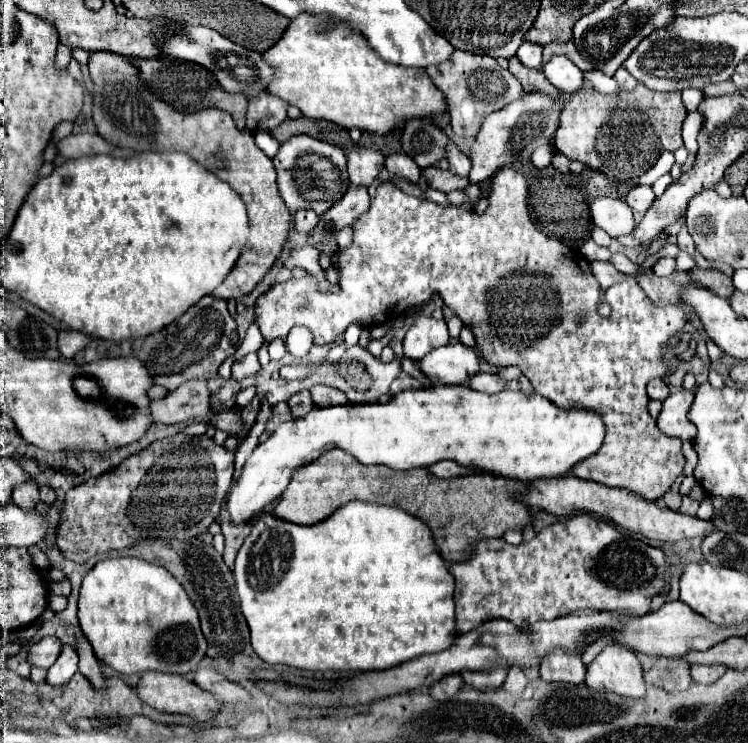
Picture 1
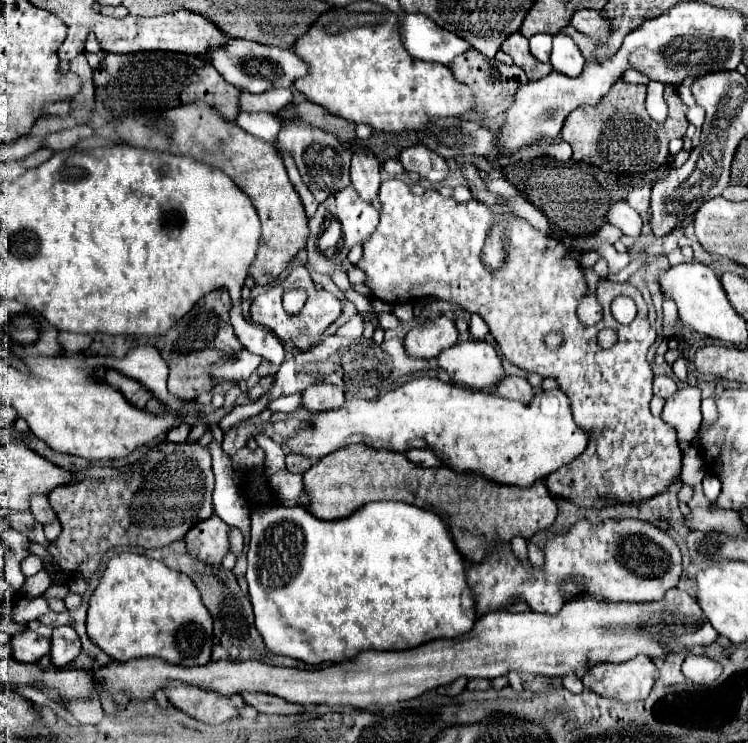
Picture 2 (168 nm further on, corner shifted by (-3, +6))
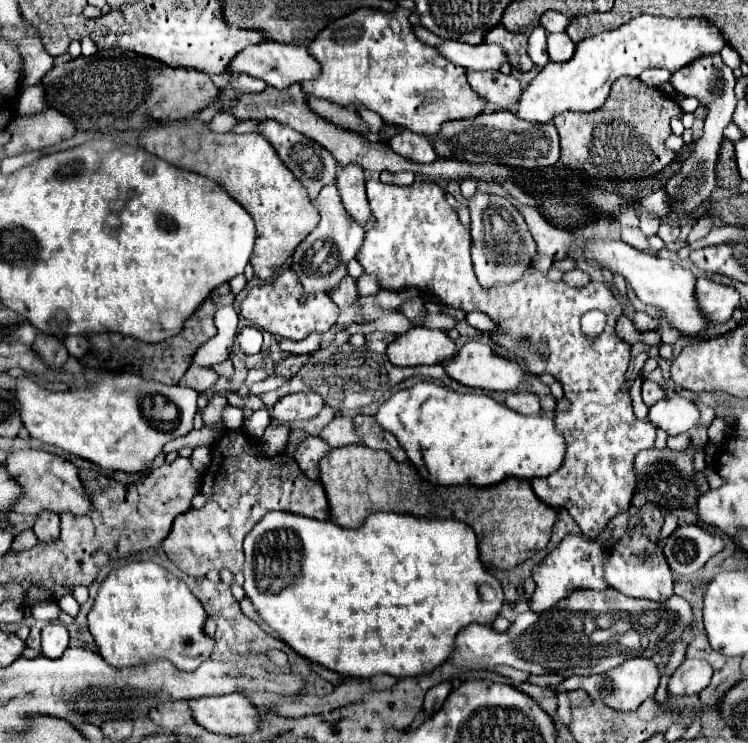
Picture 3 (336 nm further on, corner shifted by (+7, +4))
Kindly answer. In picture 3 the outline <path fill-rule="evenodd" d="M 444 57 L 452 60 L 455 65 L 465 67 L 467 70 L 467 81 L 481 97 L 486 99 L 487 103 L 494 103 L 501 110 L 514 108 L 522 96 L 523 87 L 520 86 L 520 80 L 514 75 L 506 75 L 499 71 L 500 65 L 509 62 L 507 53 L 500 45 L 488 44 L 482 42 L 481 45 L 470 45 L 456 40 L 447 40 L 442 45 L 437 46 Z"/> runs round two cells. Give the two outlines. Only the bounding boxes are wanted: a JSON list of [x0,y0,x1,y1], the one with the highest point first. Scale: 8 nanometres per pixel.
[[437,40,509,72],[467,70,523,110]]

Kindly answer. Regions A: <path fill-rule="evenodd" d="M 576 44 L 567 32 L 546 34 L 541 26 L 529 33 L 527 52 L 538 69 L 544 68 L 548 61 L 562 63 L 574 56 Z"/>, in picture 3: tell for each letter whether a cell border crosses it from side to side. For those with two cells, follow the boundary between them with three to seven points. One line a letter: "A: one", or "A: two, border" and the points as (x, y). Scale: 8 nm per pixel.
A: two, border (547, 34), (546, 52), (551, 60)

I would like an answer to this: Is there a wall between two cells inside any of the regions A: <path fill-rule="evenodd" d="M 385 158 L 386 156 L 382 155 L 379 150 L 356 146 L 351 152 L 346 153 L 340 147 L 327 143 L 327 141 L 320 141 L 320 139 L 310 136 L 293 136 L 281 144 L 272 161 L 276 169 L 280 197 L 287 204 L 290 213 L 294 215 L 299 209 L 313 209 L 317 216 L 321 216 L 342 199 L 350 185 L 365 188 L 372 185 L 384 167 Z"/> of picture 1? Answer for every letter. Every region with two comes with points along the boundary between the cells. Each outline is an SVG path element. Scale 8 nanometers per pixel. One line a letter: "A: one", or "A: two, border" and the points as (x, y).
A: two, border (347, 153), (346, 170), (350, 184)

